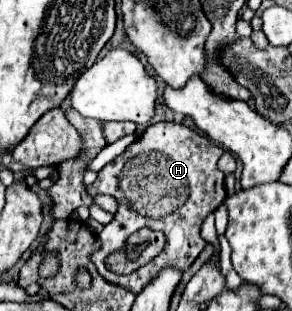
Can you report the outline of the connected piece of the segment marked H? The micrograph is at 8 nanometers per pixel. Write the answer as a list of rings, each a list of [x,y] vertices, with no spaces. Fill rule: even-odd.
[[[160,121],[150,125],[142,137],[138,137],[120,157],[98,171],[98,179],[88,185],[88,193],[106,193],[116,197],[120,203],[114,219],[100,231],[102,263],[96,263],[96,269],[108,283],[124,287],[138,295],[148,283],[158,277],[162,269],[174,267],[184,271],[192,265],[192,261],[206,245],[200,235],[202,221],[226,199],[222,179],[224,173],[216,165],[222,153],[224,151],[216,143],[196,133],[194,129],[182,123]],[[142,227],[162,231],[166,235],[162,253],[152,263],[138,267],[130,275],[118,275],[106,269],[104,259],[116,251],[124,251],[128,237]]]

